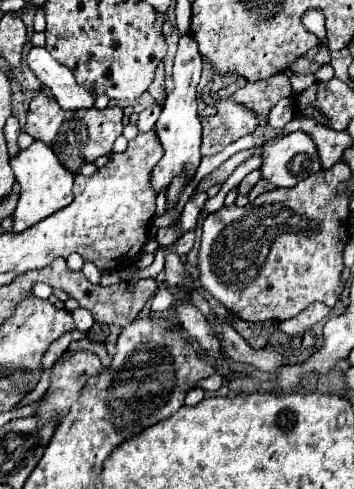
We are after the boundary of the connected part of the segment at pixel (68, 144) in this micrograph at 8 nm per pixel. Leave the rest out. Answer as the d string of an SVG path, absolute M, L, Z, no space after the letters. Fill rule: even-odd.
M40 91L32 101L28 109L26 119L26 133L30 133L34 139L40 139L46 145L52 145L54 153L58 155L60 163L72 173L78 173L80 165L96 161L102 155L112 153L112 143L118 135L122 135L122 109L118 105L108 109L80 109L80 111L62 111L56 103L56 99L48 97L44 91Z

